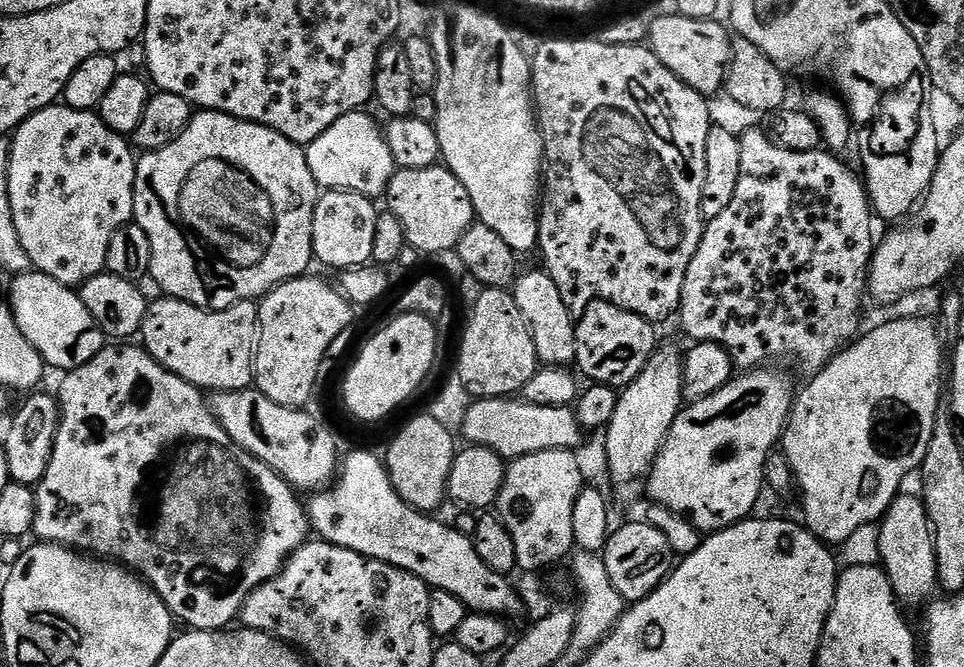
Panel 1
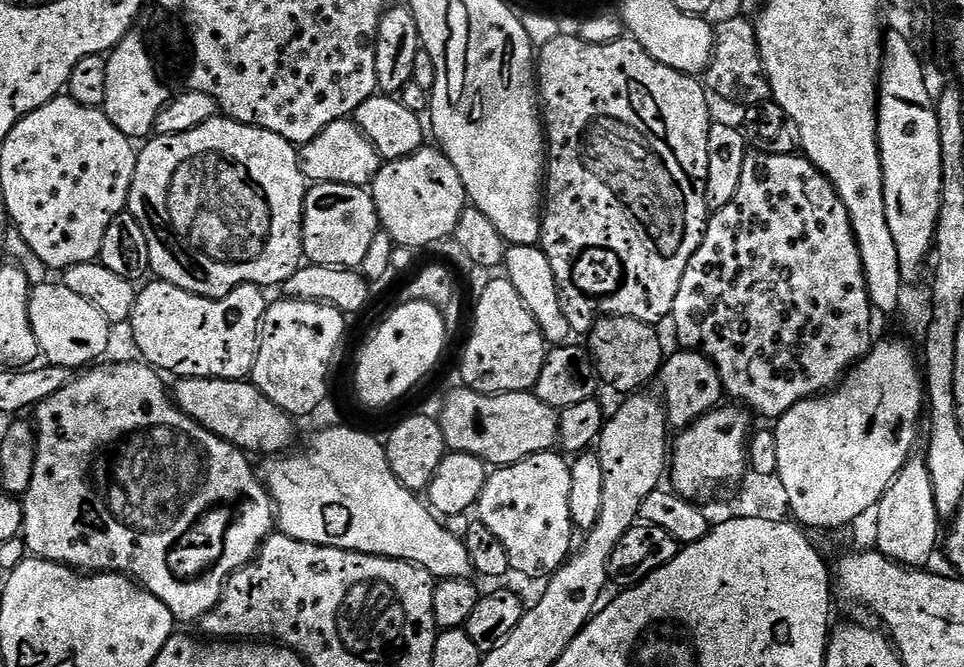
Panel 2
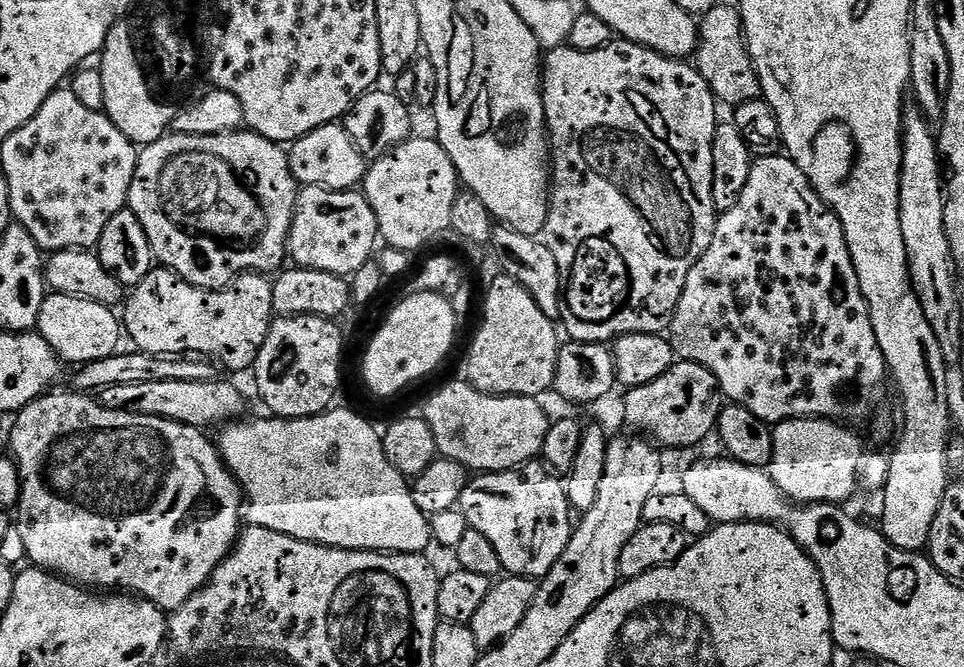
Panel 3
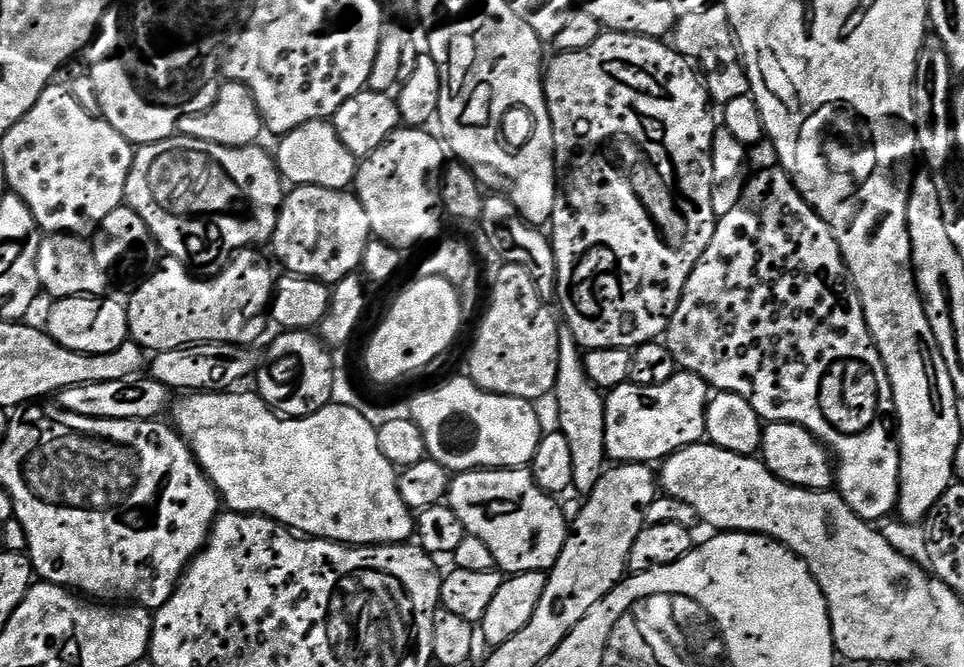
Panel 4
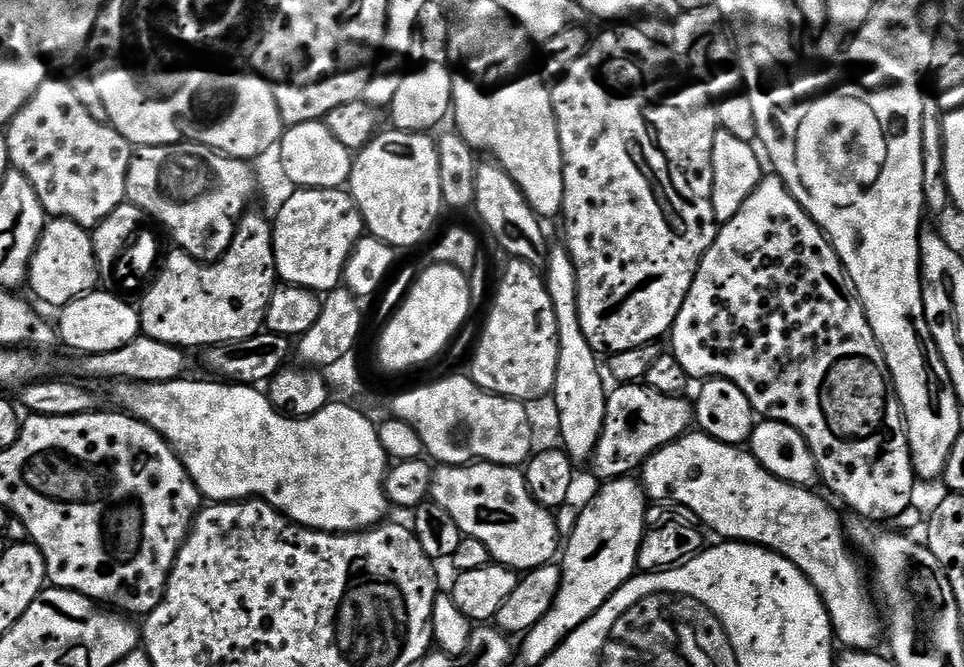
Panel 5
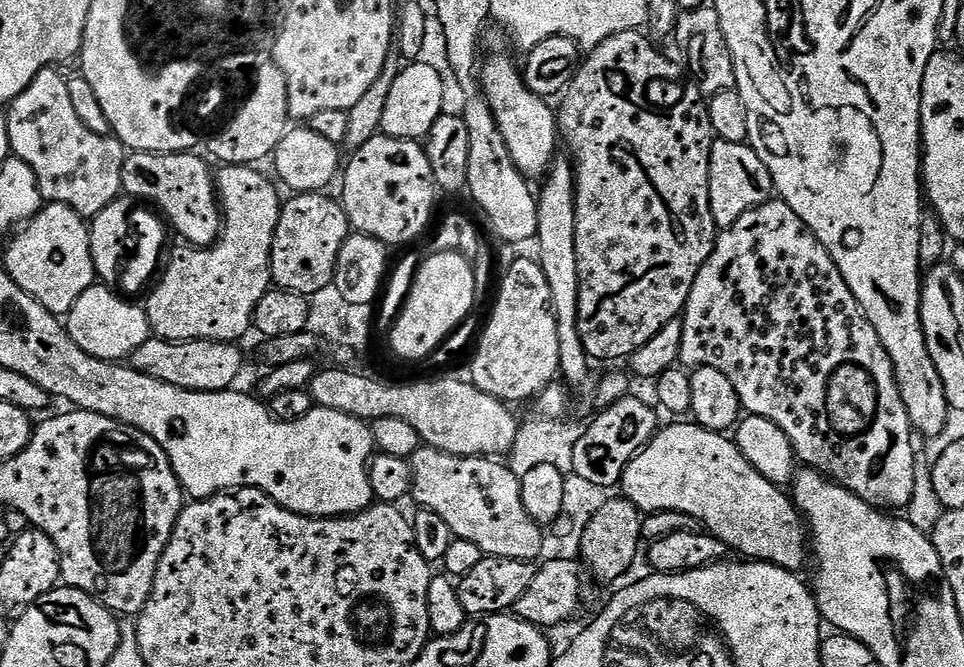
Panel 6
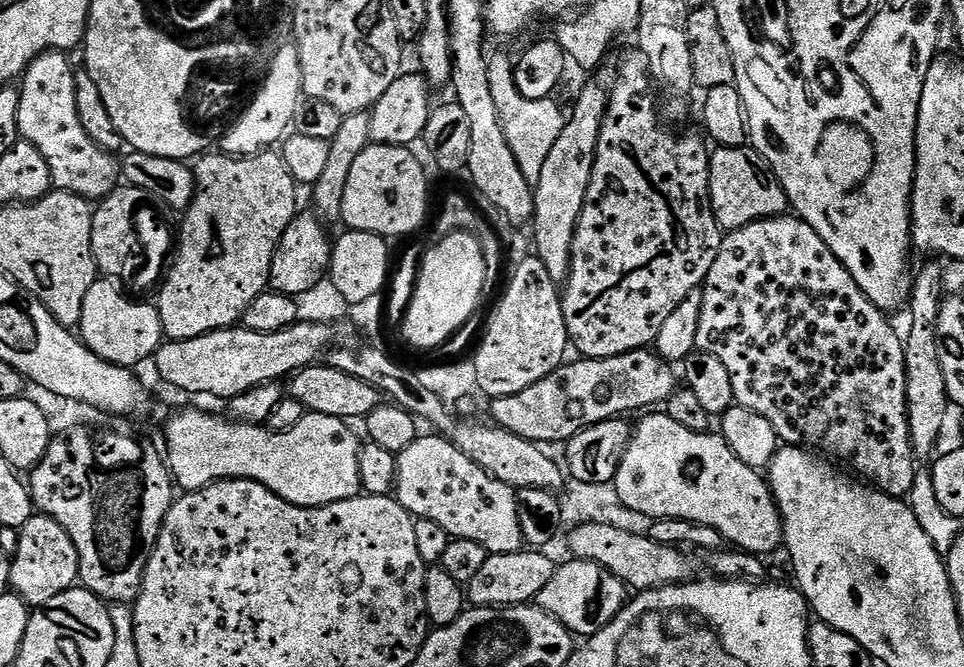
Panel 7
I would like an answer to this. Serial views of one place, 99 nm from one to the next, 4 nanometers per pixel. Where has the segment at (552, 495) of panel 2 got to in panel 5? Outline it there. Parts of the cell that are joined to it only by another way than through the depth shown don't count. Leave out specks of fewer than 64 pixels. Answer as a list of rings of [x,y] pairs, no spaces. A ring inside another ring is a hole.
[[[483,462],[439,465],[432,474],[430,500],[458,522],[461,537],[478,538],[495,563],[523,574],[557,559],[562,532],[560,536],[555,515],[532,497],[519,467]]]

